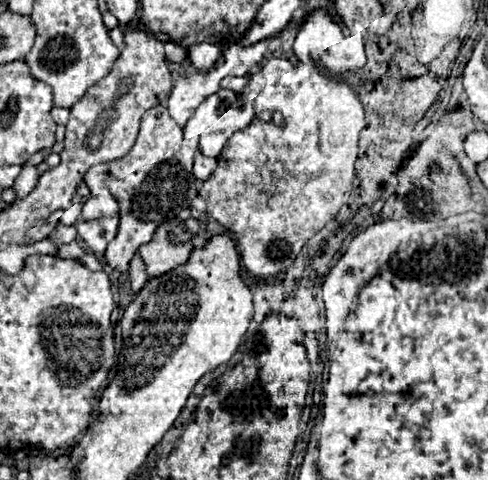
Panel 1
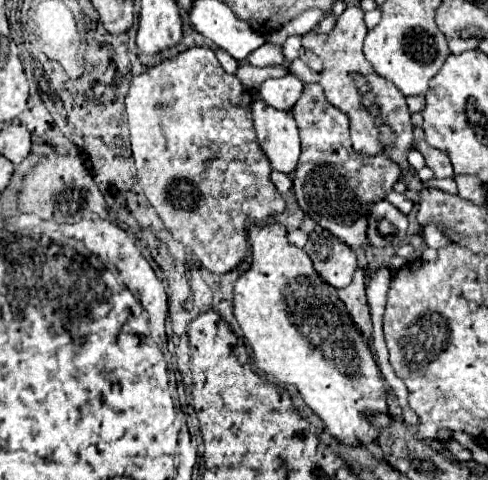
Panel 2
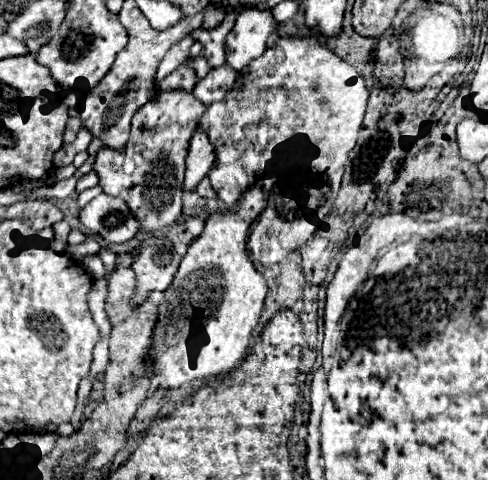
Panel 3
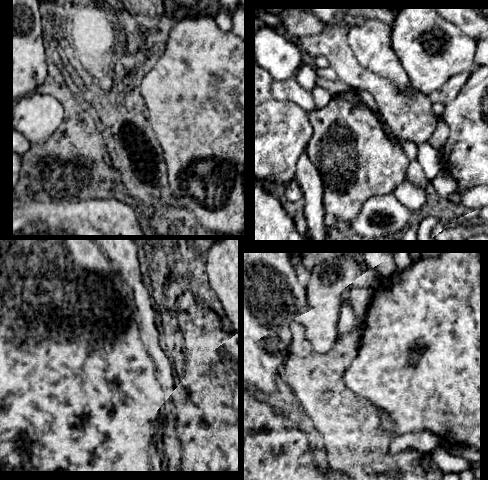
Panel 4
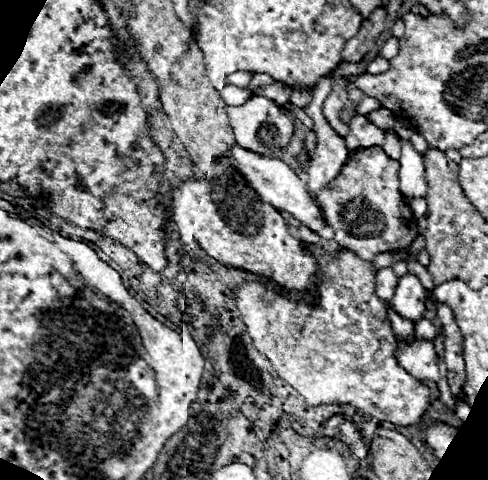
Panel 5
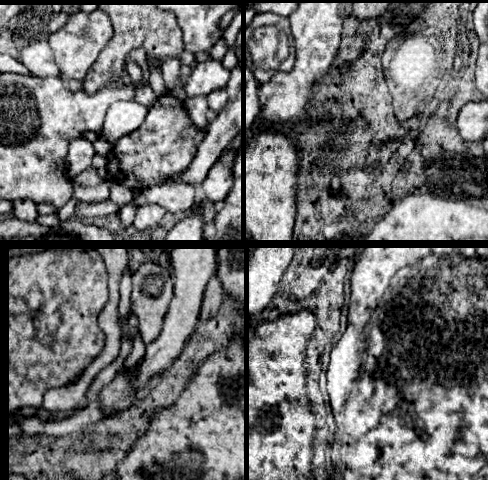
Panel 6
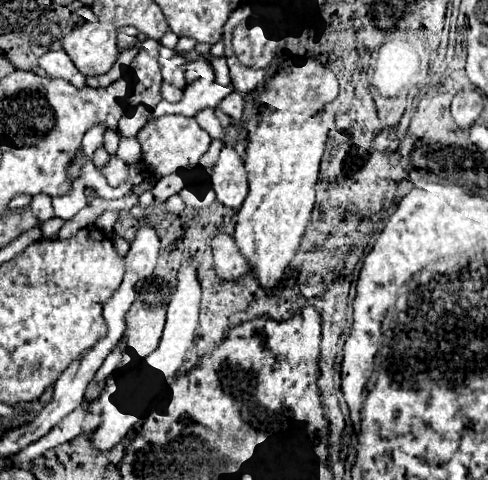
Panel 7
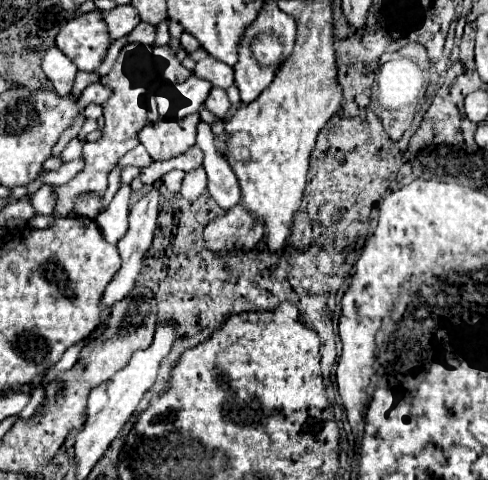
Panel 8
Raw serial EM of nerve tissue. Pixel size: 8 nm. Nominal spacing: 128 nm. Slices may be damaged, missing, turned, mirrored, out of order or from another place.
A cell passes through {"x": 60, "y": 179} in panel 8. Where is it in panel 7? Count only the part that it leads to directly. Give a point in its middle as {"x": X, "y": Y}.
{"x": 42, "y": 206}

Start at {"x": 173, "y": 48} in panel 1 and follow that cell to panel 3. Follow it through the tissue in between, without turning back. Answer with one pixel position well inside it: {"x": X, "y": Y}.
{"x": 181, "y": 49}

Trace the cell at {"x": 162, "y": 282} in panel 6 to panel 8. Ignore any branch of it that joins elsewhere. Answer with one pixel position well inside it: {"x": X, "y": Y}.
{"x": 30, "y": 445}

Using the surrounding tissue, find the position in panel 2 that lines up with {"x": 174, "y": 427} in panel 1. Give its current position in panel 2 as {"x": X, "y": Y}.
{"x": 321, "y": 431}

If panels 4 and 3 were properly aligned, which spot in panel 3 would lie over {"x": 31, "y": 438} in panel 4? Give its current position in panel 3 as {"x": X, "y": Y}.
{"x": 455, "y": 458}

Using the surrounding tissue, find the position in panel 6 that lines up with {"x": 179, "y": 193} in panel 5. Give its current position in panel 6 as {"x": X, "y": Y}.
{"x": 235, "y": 332}

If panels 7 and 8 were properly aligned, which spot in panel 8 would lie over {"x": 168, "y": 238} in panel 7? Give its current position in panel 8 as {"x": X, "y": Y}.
{"x": 158, "y": 233}

